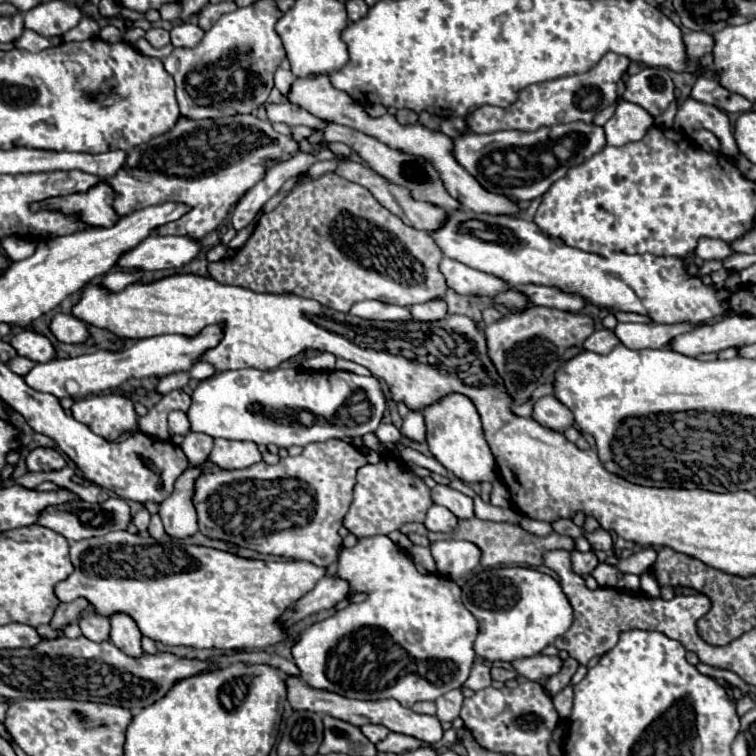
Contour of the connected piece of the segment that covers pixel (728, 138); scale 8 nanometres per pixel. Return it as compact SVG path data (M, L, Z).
M687 98L681 106L679 112L675 116L675 130L683 130L685 134L691 134L695 130L709 130L713 132L719 142L721 142L721 152L727 156L737 156L737 144L735 138L731 134L731 124L729 124L729 116L725 112L721 112L717 106L713 104L703 104L697 102L693 98Z

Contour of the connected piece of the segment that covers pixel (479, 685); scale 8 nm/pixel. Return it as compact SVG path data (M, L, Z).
M475 660L469 678L465 680L463 688L471 688L471 690L483 690L491 686L491 676L489 676L489 666L483 660Z

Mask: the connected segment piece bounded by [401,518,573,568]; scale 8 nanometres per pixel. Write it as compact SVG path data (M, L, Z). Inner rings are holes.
M469 518L469 520L459 520L459 526L457 530L453 530L451 534L433 534L429 532L423 524L407 524L401 528L401 532L417 532L417 534L425 534L431 542L433 540L441 540L441 538L451 538L451 540L467 540L467 542L473 542L475 546L479 546L481 550L481 566L489 568L489 566L497 566L497 564L515 564L515 566L541 566L543 564L543 554L549 552L549 550L557 550L557 548L563 548L563 550L573 550L573 538L569 536L561 536L557 532L541 538L541 536L535 536L535 534L529 534L525 532L523 528L519 526L513 526L513 524L505 524L505 522L487 522L487 520L479 520L479 518Z

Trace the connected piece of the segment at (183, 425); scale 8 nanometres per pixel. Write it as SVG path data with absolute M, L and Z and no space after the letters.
M169 414L169 428L171 428L171 434L187 434L189 422L183 420L183 414Z

